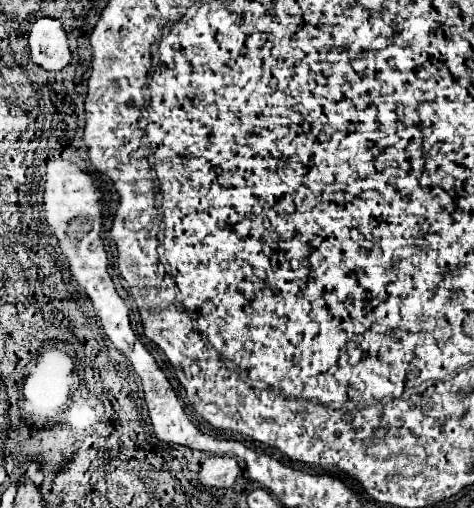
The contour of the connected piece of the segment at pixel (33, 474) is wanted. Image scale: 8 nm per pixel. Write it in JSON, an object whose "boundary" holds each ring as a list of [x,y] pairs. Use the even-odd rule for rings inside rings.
{"boundary":[[[31,462],[29,468],[27,468],[27,472],[25,472],[23,476],[31,478],[31,482],[39,486],[39,484],[43,482],[43,468],[41,468],[41,464],[39,464],[39,462]]]}

